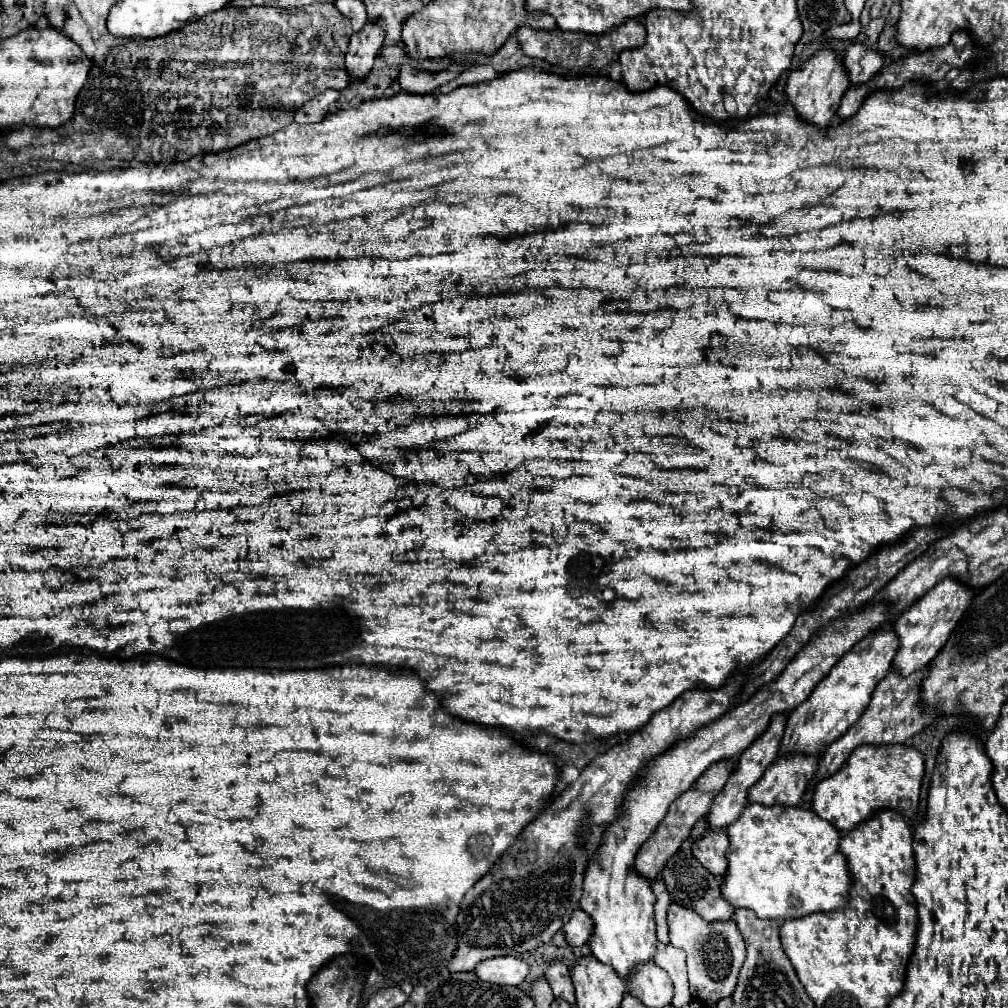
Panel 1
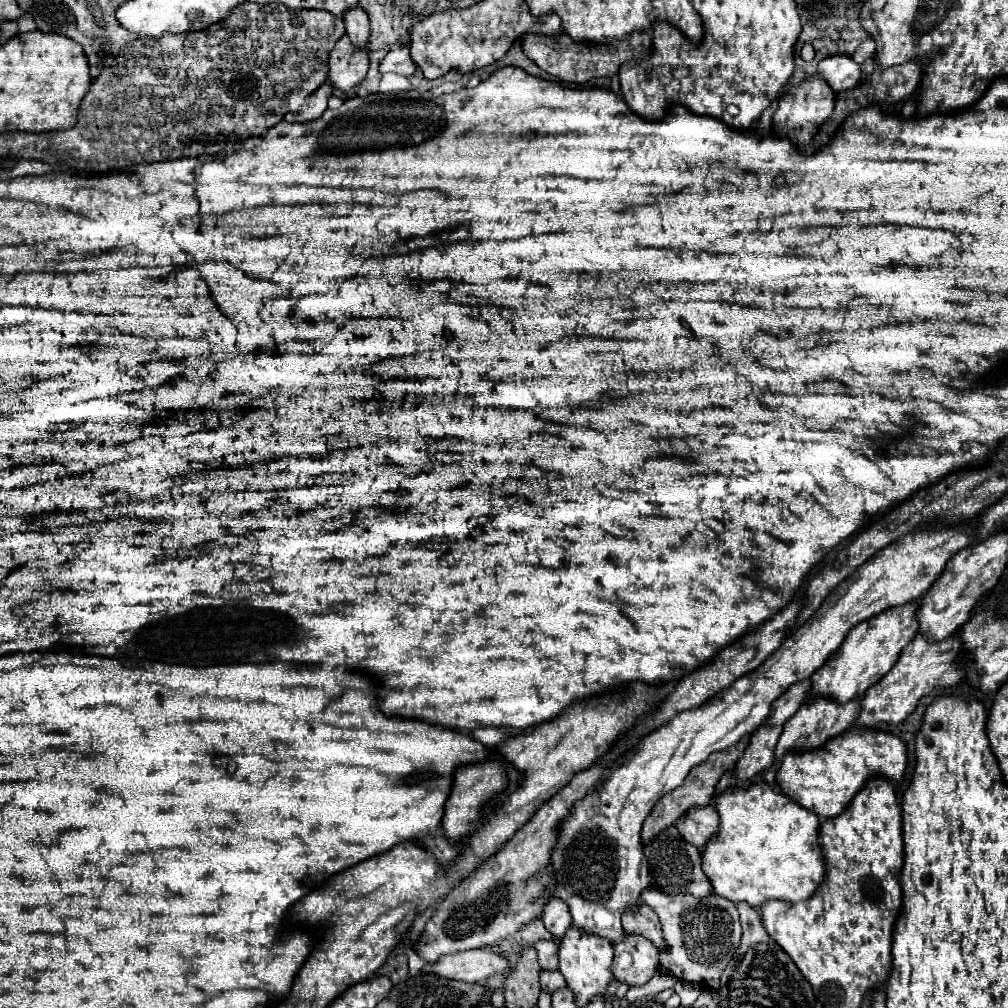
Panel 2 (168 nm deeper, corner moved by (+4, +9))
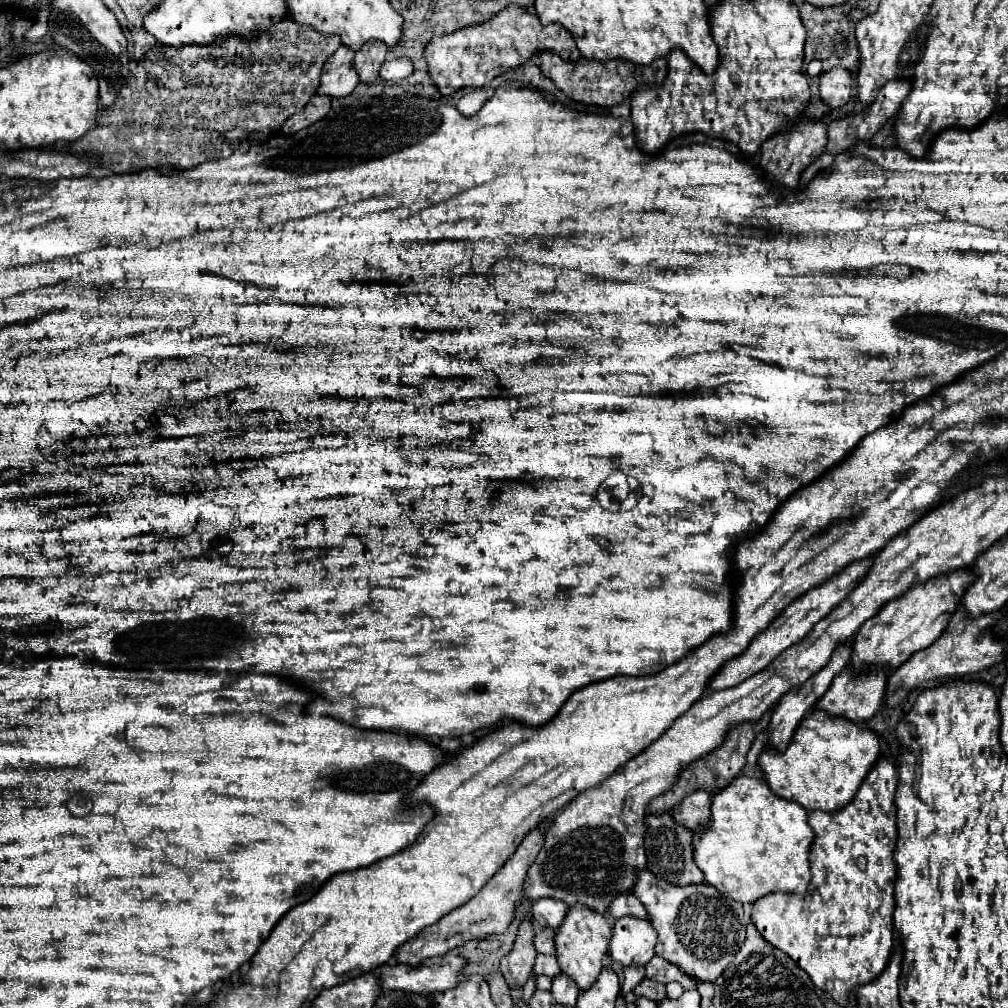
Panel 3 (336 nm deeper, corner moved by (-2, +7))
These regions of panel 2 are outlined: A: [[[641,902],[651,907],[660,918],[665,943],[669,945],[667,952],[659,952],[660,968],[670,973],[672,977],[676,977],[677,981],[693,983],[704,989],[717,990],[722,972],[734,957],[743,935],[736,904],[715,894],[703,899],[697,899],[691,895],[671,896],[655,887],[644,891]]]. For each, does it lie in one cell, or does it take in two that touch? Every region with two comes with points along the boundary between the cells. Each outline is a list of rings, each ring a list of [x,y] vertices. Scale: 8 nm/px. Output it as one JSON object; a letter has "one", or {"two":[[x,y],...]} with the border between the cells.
{"A":"one"}

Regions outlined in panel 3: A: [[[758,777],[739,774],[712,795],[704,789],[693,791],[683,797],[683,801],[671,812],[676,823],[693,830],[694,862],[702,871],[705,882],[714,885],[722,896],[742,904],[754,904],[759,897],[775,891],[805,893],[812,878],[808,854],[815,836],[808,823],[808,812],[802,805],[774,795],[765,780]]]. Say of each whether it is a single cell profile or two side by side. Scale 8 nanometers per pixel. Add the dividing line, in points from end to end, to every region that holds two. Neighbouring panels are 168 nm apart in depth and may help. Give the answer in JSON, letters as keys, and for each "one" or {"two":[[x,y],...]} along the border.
{"A":{"two":[[711,795],[709,818],[705,823],[693,830]]}}

